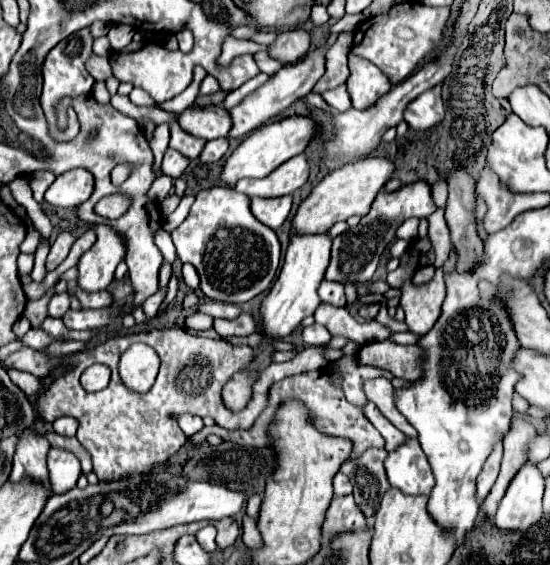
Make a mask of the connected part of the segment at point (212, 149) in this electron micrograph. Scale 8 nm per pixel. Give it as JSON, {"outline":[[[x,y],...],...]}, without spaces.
{"outline":[[[218,138],[218,140],[210,140],[206,142],[202,154],[200,154],[200,162],[202,164],[210,164],[210,162],[216,162],[220,160],[224,154],[228,152],[228,140],[226,138]]]}

